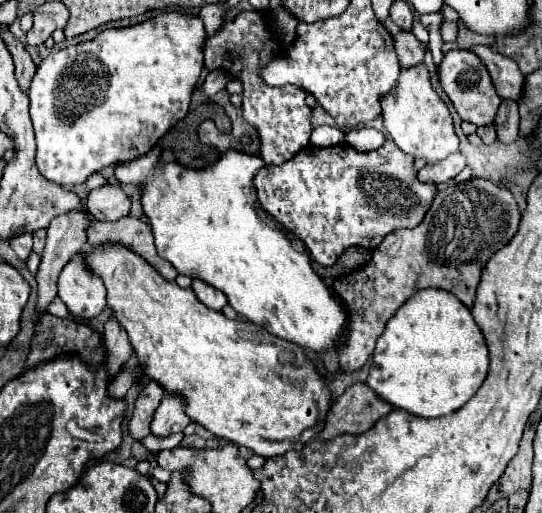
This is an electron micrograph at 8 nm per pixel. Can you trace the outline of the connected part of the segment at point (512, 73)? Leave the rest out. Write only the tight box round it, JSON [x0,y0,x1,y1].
[470,45,524,101]

